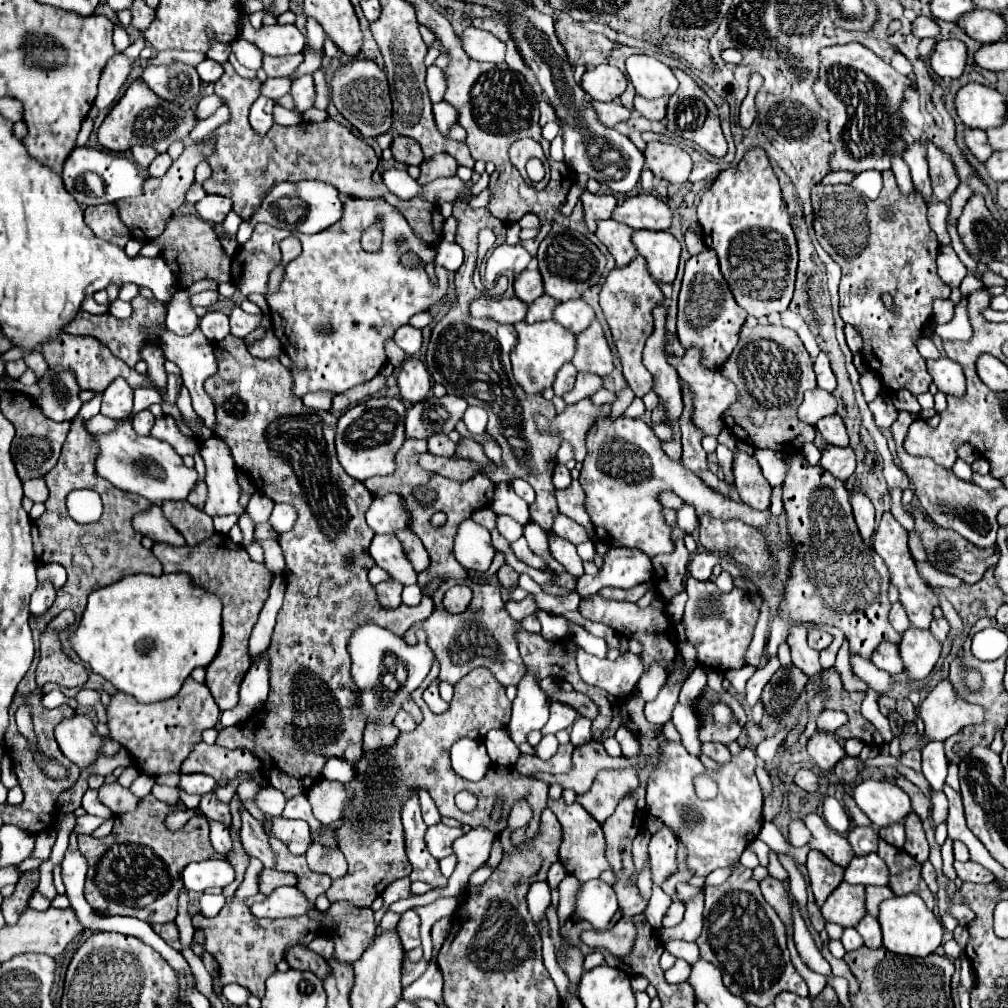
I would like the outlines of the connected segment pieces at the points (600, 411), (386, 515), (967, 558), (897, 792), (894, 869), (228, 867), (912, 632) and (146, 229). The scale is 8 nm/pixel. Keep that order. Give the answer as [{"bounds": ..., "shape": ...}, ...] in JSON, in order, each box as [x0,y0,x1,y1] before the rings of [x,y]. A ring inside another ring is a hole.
[{"bounds":[536,398,610,462],"shape":[[[590,398],[580,400],[574,406],[568,406],[566,412],[558,414],[554,422],[536,416],[536,424],[542,432],[560,432],[564,442],[570,442],[576,452],[576,462],[582,462],[586,456],[586,434],[598,422],[610,416],[610,406],[596,406]]]},{"bounds":[366,494,412,534],"shape":[[[398,494],[374,498],[374,502],[370,504],[370,508],[366,512],[366,522],[376,534],[396,534],[398,530],[412,530],[412,514]]]},{"bounds":[912,512,1000,584],"shape":[[[912,512],[912,516],[916,518],[916,530],[920,532],[924,548],[928,552],[928,562],[932,566],[940,568],[942,572],[950,572],[950,574],[962,578],[966,584],[976,584],[988,568],[998,564],[1000,550],[998,550],[996,544],[992,548],[978,548],[978,546],[970,544],[968,540],[964,540],[958,532],[936,528],[936,524],[932,524],[932,520],[924,518],[924,514],[920,514],[920,512]]]},{"bounds":[852,780,912,828],"shape":[[[864,780],[852,790],[852,798],[878,828],[902,822],[912,812],[908,794],[888,780]]]},{"bounds":[878,840,934,910],"shape":[[[880,840],[878,844],[878,856],[888,864],[890,868],[890,888],[894,890],[896,896],[904,894],[918,894],[926,906],[932,910],[934,908],[934,894],[928,890],[926,882],[920,876],[920,864],[912,860],[904,850],[892,848],[888,842]]]},{"bounds":[182,860,234,892],"shape":[[[206,860],[188,864],[182,872],[184,886],[192,892],[206,892],[208,888],[224,888],[234,882],[234,866],[226,860]]]},{"bounds":[900,628,942,680],"shape":[[[908,628],[900,642],[900,656],[906,668],[906,674],[912,680],[926,678],[934,664],[938,662],[942,644],[932,636],[930,630]]]},{"bounds":[118,142,214,240],"shape":[[[188,142],[182,156],[178,160],[172,162],[172,166],[168,168],[168,172],[162,178],[146,178],[144,180],[144,192],[140,196],[134,198],[124,198],[118,200],[118,212],[120,212],[120,220],[128,226],[128,230],[132,232],[134,238],[138,240],[150,240],[160,236],[160,230],[164,230],[164,224],[168,220],[168,216],[172,216],[172,212],[176,212],[184,200],[186,200],[186,192],[194,182],[194,170],[200,162],[204,162],[212,152],[214,152],[214,144],[210,142]]]}]

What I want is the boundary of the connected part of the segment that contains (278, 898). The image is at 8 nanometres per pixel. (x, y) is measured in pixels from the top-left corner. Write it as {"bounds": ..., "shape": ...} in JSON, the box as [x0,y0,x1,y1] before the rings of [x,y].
{"bounds":[252,886,316,918],"shape":[[[296,886],[276,888],[264,902],[252,904],[252,914],[260,918],[292,918],[304,916],[316,906]]]}

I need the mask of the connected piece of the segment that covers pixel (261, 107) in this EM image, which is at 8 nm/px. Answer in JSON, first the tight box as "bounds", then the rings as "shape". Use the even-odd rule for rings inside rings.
{"bounds":[250,96,274,136],"shape":[[[260,96],[260,98],[254,102],[252,110],[250,110],[250,124],[252,124],[252,128],[254,128],[258,134],[262,134],[262,136],[264,136],[264,134],[270,130],[270,126],[274,124],[274,120],[272,120],[272,106],[274,106],[274,102],[272,102],[270,98]]]}

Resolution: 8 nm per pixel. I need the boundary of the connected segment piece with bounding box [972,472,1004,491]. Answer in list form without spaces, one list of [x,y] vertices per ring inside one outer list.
[[[974,472],[972,480],[976,485],[988,491],[1004,486],[1000,480],[993,478],[990,474],[980,475],[979,473]]]

